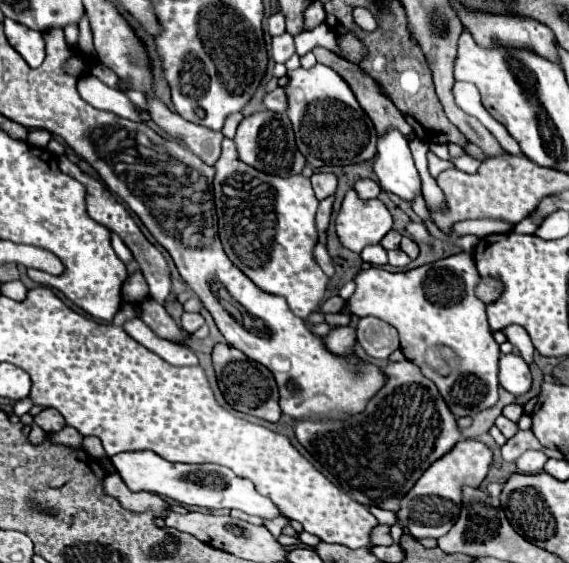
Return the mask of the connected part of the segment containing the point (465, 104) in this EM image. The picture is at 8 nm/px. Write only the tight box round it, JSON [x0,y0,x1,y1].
[454,81,524,157]

